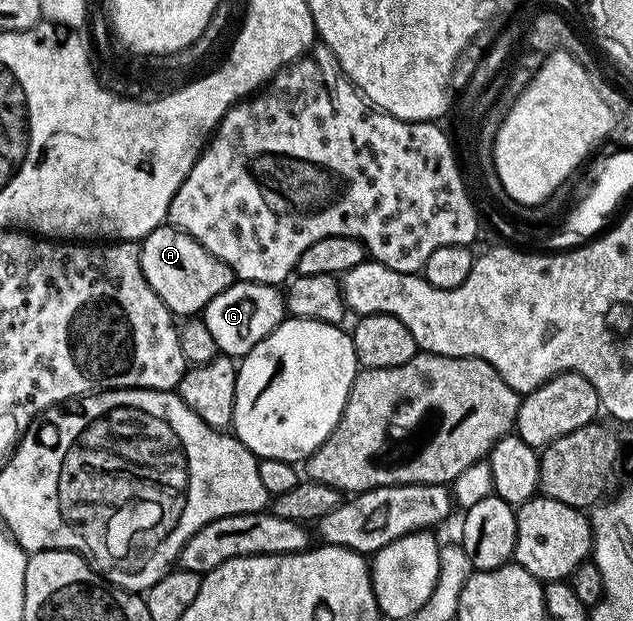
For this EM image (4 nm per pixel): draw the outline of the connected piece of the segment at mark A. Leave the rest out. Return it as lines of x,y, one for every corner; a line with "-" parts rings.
162,225
140,240
141,269
147,285
177,317
193,317
204,312
211,297
219,297
235,281
233,271
219,257
207,253
199,241
177,227

